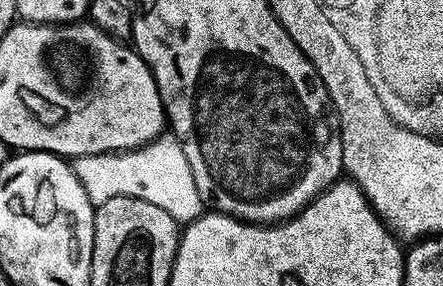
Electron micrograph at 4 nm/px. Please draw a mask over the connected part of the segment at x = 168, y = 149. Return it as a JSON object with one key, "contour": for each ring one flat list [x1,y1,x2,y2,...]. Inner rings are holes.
{"contour":[[164,133,153,142,143,147,134,147,132,151,110,151,100,155,81,155,74,160,75,176,85,189,89,201,96,205,105,201,113,201,113,197,137,197,149,201,149,205,157,205,169,213,175,222,186,225,204,214,203,198,197,193,197,185,193,182,193,169,189,169,189,161,185,161,185,149,181,149,174,134]]}

